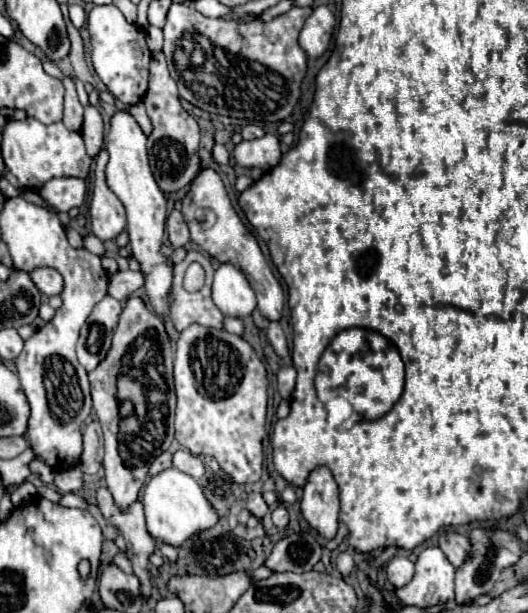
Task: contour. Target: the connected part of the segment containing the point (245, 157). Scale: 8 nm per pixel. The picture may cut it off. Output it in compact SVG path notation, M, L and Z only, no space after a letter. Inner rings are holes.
M265 133L261 139L241 141L235 147L233 157L241 167L261 167L263 171L269 171L281 159L281 145L275 135Z

